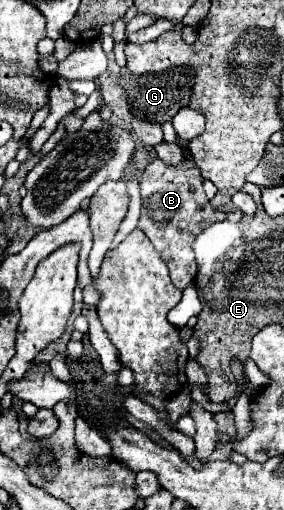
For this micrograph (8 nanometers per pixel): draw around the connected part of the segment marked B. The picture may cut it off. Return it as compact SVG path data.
M158 158L148 164L140 176L142 192L142 214L138 228L150 238L160 258L168 264L170 278L178 290L186 290L196 276L196 262L192 242L212 222L224 220L226 214L214 210L202 190L202 176L196 168L182 164L182 168L166 168Z

